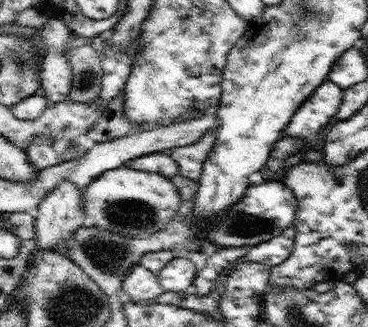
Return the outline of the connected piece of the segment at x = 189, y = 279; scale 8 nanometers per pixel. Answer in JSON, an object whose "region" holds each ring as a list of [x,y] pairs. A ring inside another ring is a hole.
{"region":[[[174,256],[159,272],[159,283],[165,291],[184,292],[193,285],[197,273],[190,259]]]}

